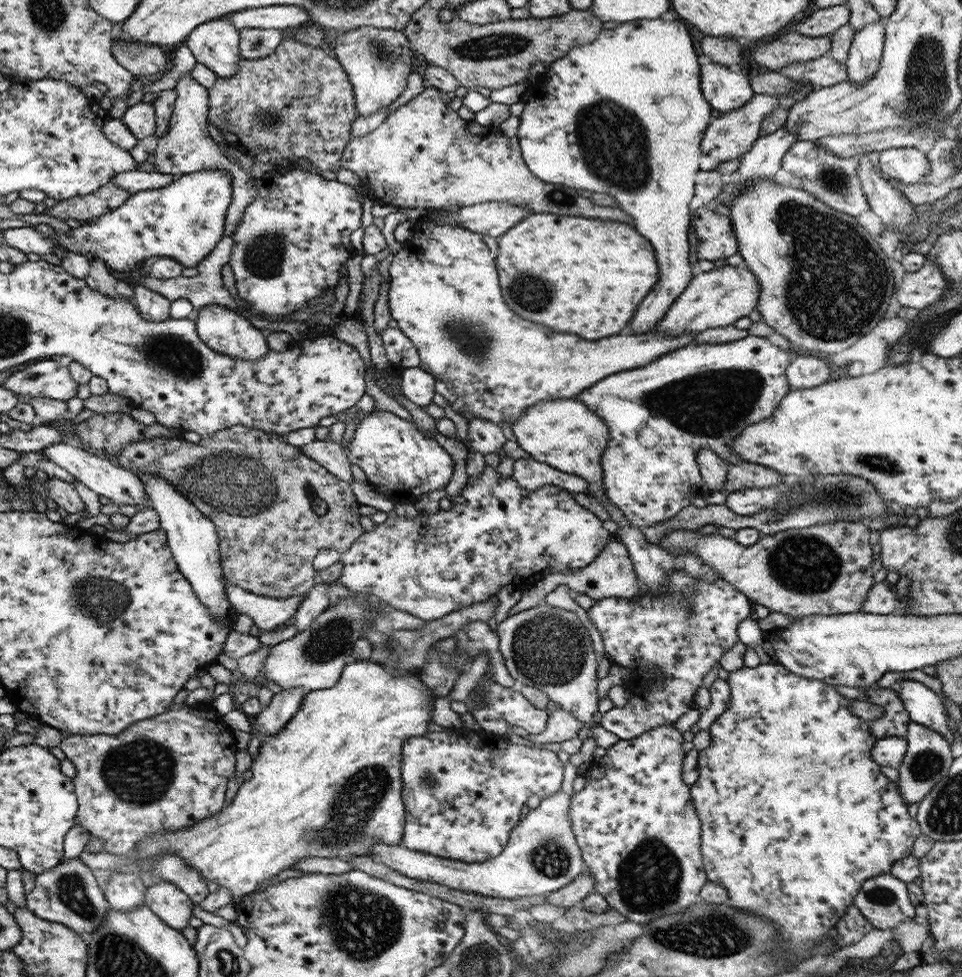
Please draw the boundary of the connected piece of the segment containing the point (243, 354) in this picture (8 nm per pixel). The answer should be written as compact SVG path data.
M209 304L200 308L200 313L193 318L204 344L210 346L215 352L240 361L258 361L270 350L265 339L266 333L254 327L246 317L235 313L234 309L232 311L220 304Z

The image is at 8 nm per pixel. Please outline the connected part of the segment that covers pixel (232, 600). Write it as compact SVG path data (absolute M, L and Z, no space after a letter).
M225 578L225 593L232 608L240 615L248 615L261 630L272 630L295 615L299 604L309 593L290 598L260 596L240 588Z

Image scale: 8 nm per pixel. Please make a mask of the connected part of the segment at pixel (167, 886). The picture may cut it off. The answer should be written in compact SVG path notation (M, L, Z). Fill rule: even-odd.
M156 881L146 887L145 902L164 922L182 930L192 916L192 899L168 881Z

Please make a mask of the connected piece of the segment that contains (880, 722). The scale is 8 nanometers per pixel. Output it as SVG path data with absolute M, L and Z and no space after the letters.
M875 684L862 691L866 693L868 702L884 708L884 715L876 721L868 722L868 728L878 739L888 737L905 738L911 723L910 714L904 709L900 694L894 690L880 690Z

